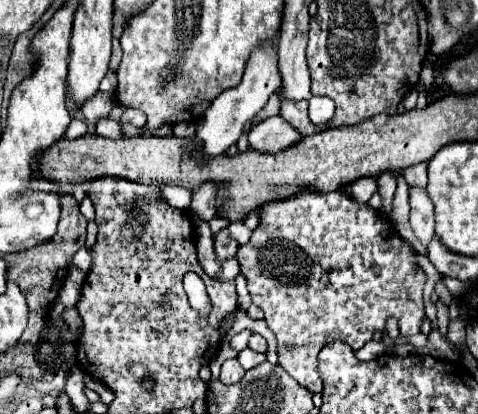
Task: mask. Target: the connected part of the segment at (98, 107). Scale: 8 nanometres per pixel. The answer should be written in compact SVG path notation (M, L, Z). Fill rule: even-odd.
M99 91L99 93L95 93L91 99L87 99L87 101L83 103L81 113L83 113L83 117L87 119L87 123L95 125L95 123L97 123L95 119L101 119L101 117L105 117L107 113L111 113L113 105L115 105L113 95L107 95L107 93Z

